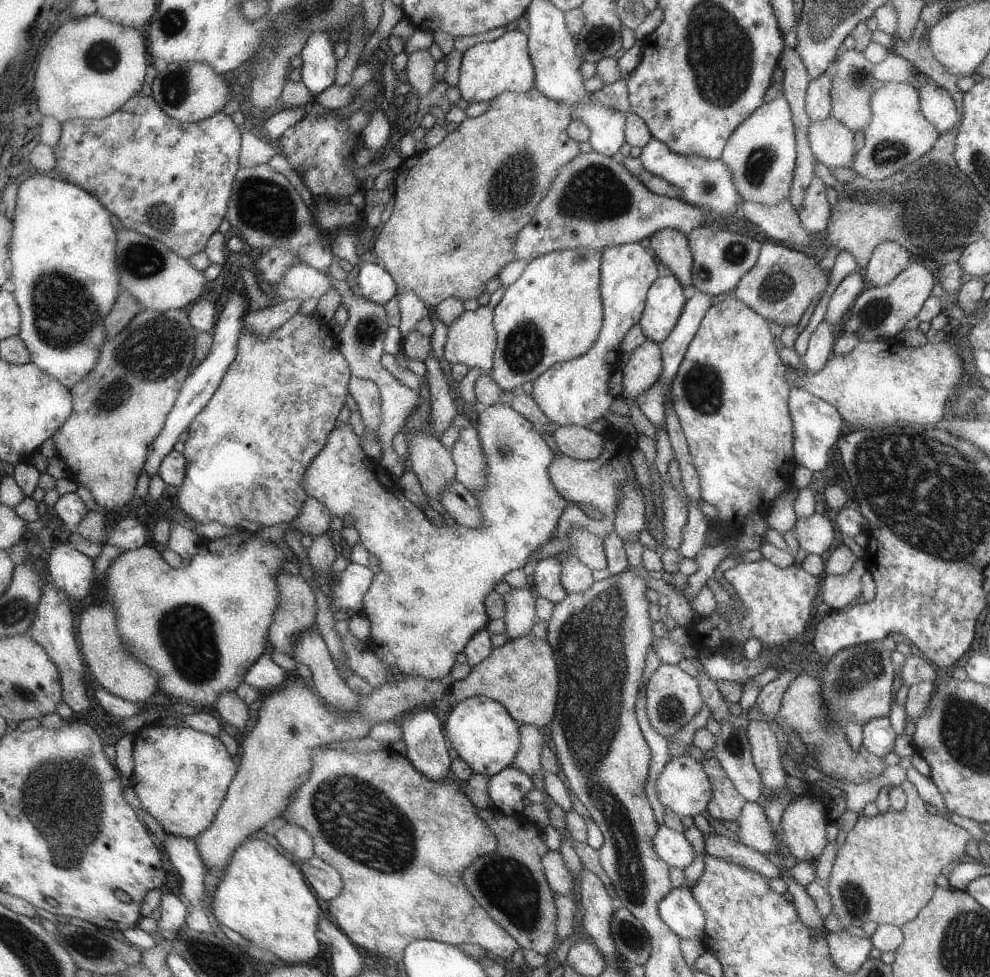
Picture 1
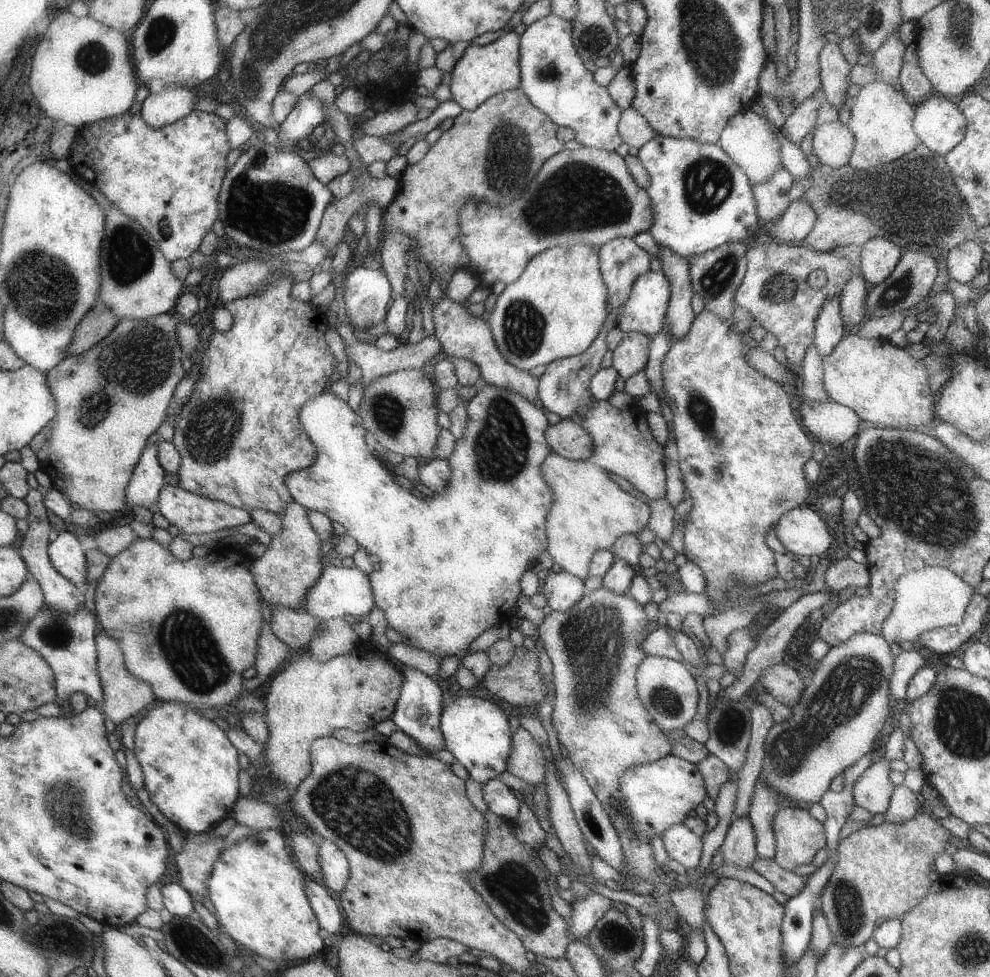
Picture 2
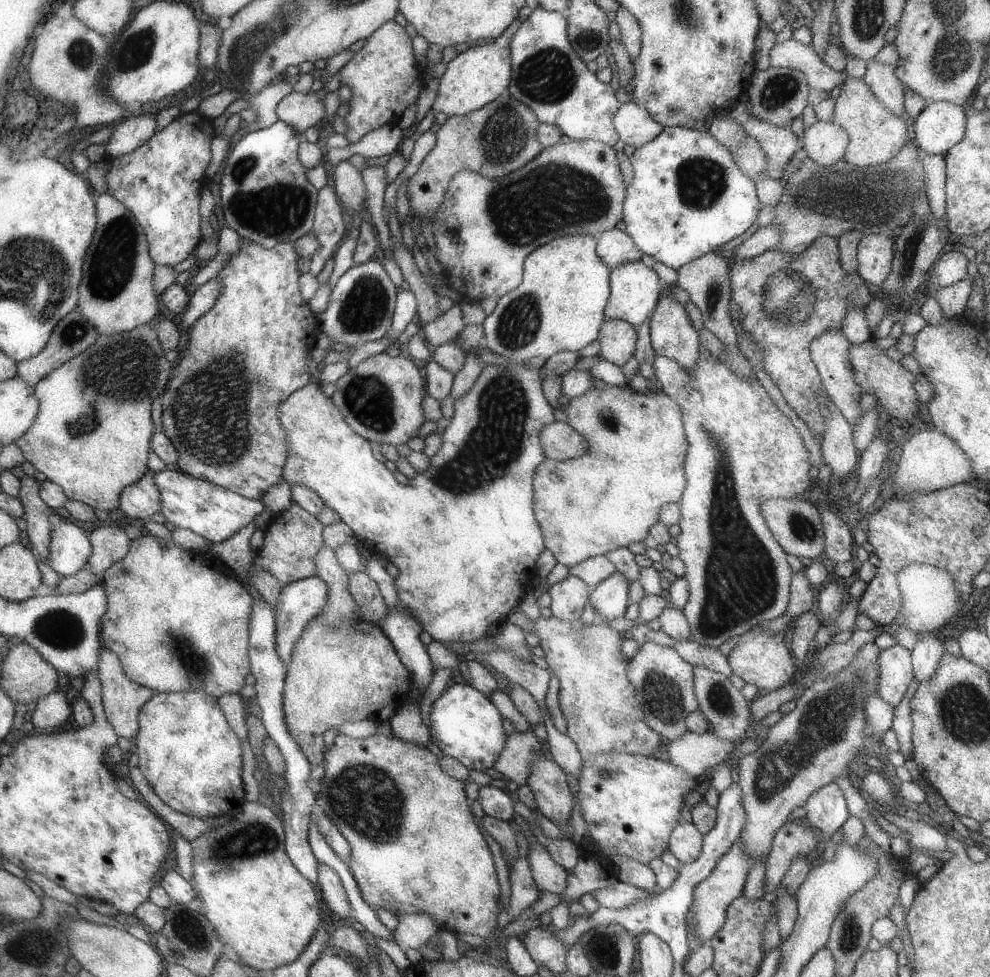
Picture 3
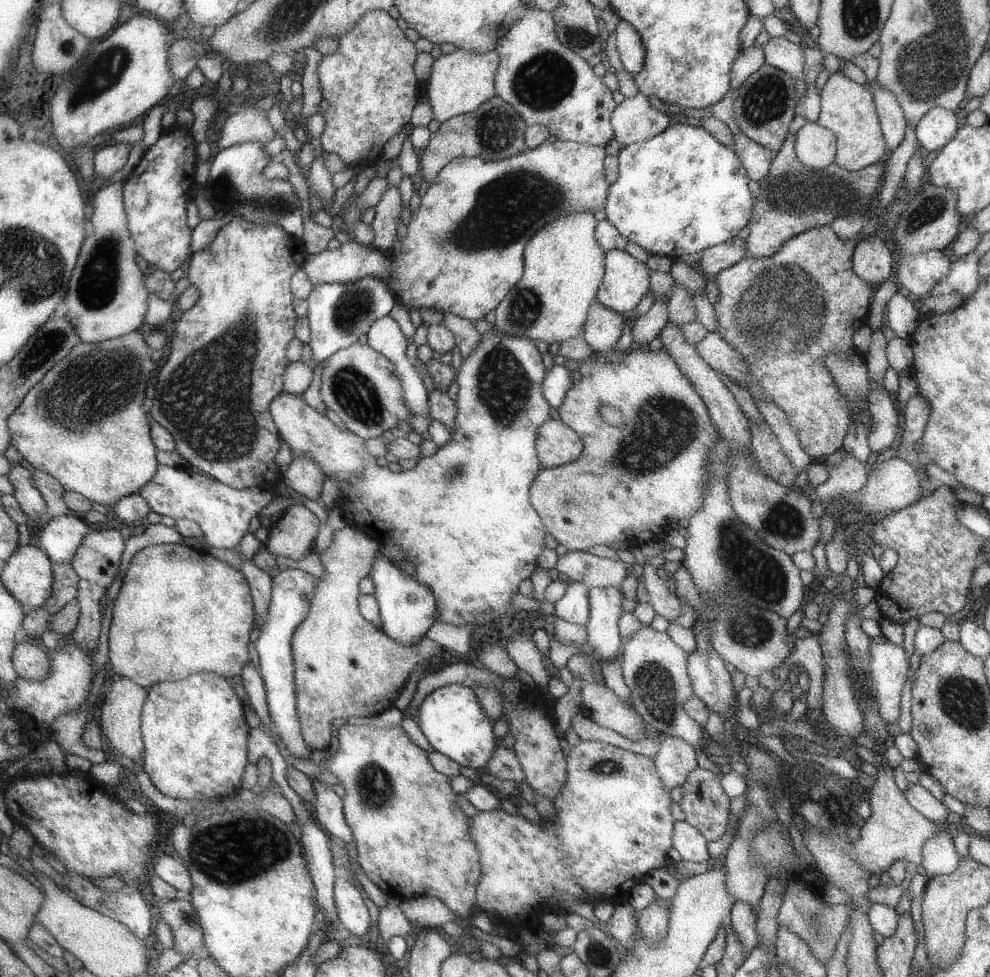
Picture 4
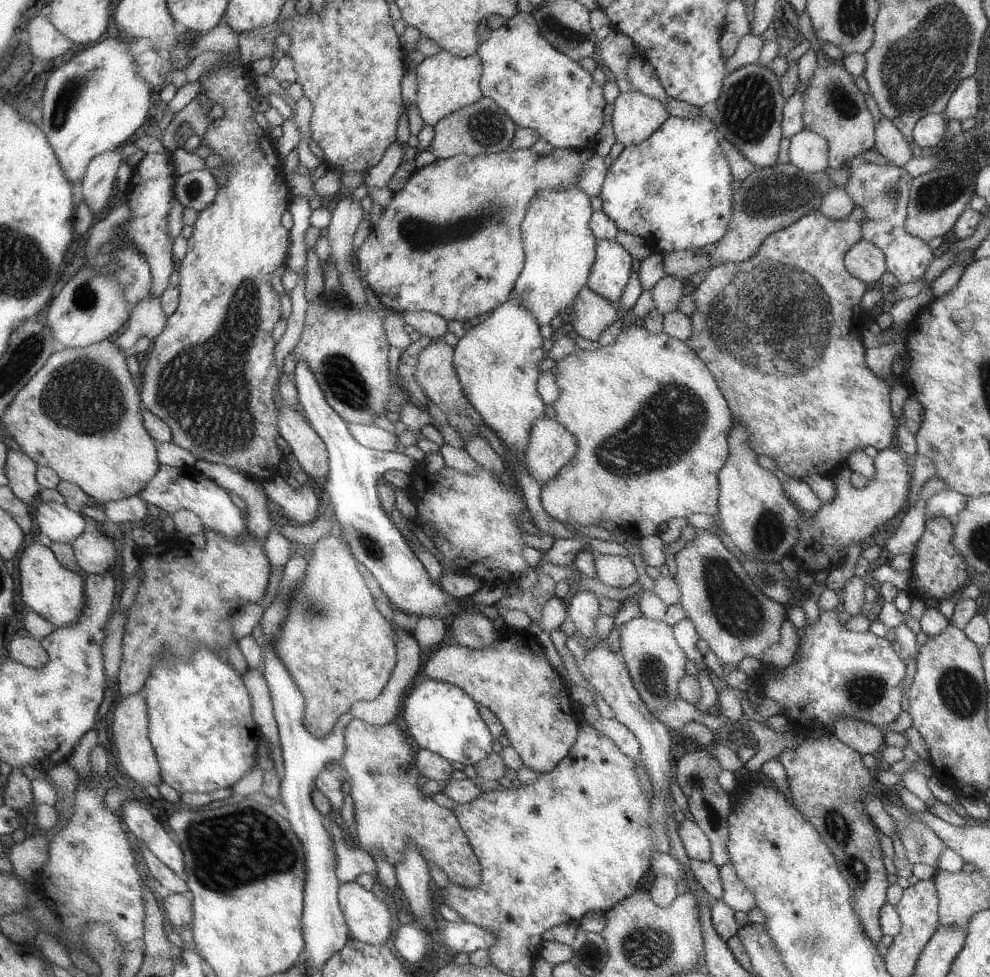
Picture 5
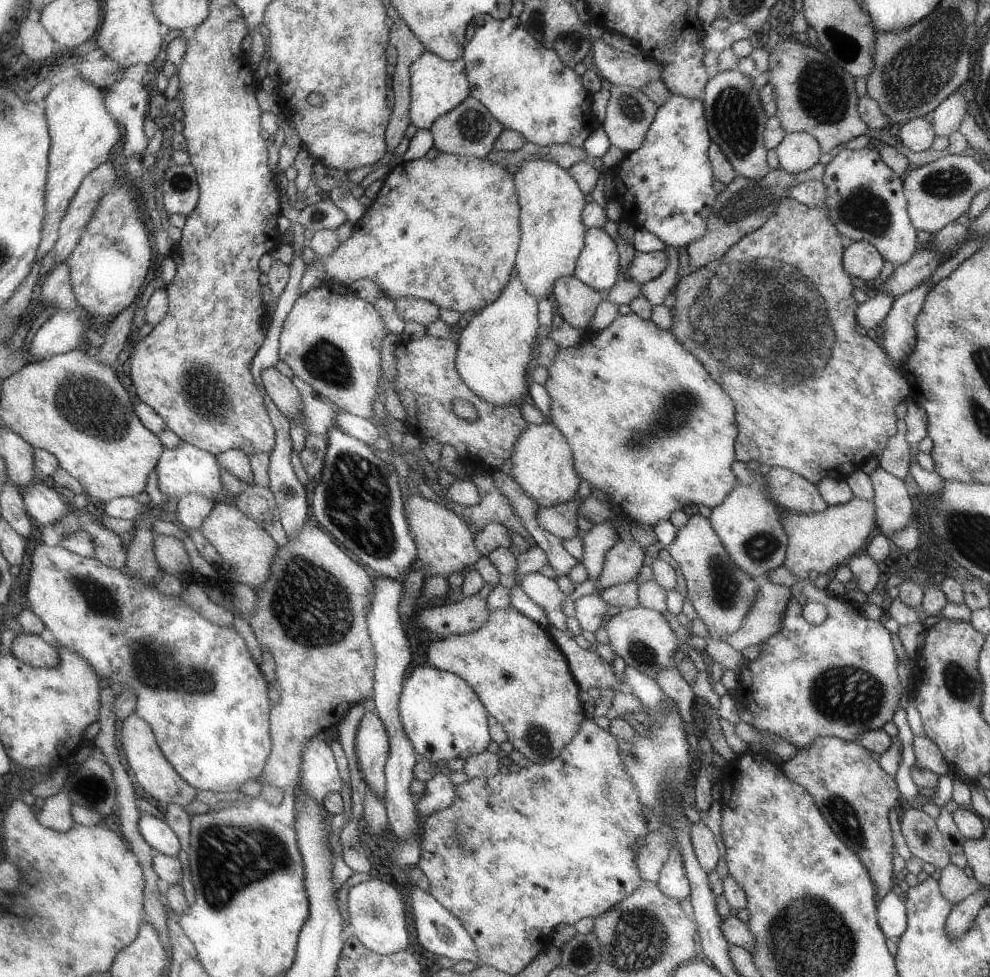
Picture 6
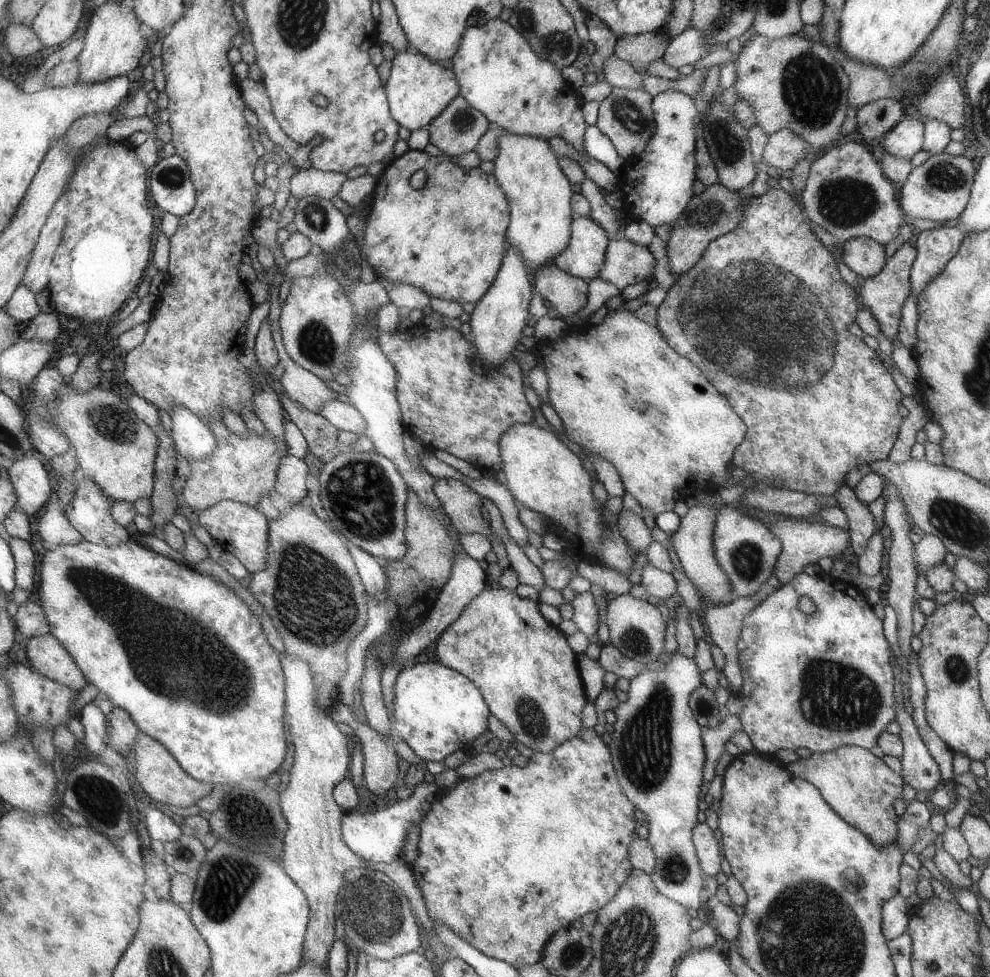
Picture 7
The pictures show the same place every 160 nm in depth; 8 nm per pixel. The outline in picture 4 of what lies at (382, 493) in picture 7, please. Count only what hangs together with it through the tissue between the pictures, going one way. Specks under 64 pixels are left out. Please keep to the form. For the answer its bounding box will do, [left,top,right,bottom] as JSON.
[307,276,441,644]

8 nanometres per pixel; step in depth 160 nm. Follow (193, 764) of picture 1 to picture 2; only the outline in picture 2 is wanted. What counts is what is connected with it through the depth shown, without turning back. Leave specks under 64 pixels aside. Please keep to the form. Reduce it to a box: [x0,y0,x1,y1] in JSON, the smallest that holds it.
[134,701,239,833]

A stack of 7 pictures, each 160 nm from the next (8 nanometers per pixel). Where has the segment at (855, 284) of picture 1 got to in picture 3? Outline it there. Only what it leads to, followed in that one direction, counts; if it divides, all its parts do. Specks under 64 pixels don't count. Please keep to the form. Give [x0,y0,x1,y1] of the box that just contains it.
[810,329,863,425]

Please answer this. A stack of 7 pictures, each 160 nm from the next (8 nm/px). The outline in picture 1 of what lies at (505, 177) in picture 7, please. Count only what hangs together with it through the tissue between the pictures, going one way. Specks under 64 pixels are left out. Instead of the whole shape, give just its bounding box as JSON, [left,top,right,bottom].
[491,249,602,391]

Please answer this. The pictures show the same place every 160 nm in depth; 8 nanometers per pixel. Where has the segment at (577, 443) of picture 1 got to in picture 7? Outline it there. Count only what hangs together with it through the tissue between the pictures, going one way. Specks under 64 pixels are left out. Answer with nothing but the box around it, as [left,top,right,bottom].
[499,423,640,576]

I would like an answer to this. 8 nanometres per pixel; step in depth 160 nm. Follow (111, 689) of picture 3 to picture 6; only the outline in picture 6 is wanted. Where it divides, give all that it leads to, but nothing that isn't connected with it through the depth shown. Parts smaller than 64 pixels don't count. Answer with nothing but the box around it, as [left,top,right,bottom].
[121,713,197,807]

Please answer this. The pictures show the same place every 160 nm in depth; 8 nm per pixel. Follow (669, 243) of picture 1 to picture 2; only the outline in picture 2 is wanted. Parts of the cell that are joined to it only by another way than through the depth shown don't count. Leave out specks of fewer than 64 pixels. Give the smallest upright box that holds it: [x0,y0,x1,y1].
[657,247,694,340]

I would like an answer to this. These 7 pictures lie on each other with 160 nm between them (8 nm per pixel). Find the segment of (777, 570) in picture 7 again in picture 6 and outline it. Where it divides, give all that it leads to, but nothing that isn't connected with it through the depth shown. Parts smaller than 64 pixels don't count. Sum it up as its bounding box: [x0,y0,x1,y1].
[723,497,875,651]

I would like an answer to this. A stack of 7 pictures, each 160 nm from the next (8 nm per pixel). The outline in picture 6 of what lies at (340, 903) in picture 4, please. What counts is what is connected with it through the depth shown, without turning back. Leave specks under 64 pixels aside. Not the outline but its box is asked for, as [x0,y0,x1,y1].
[345,876,409,955]

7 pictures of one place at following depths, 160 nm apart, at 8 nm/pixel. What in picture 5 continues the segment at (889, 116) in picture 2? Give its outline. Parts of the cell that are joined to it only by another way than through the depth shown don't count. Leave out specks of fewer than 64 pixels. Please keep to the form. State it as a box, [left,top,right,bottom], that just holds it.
[802,64,873,168]

